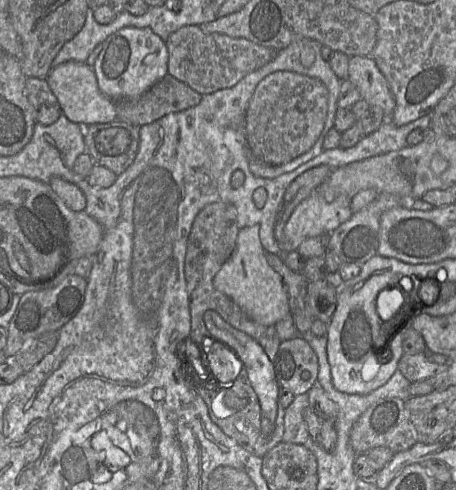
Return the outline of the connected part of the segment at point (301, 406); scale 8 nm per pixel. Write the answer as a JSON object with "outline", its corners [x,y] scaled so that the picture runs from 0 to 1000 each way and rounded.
{"outline":[[[675,804],[647,808],[643,820],[625,833],[621,900],[643,906],[673,908],[680,900],[664,839],[678,829]]]}

